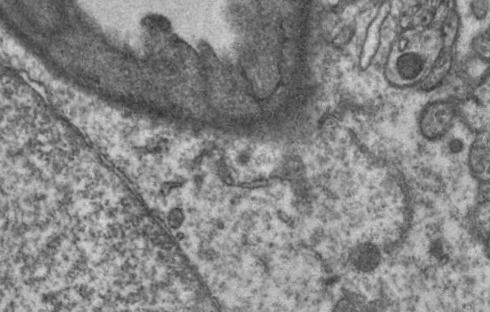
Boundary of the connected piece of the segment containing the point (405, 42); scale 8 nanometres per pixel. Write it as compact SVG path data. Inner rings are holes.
M427 26L409 27L401 32L393 43L385 68L387 80L395 86L407 87L416 85L432 69L443 52L442 29Z

